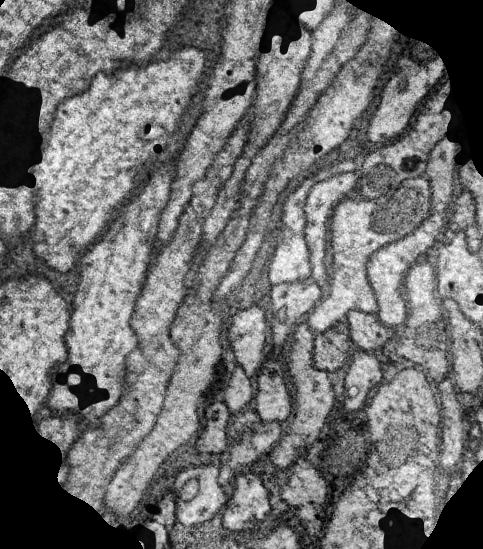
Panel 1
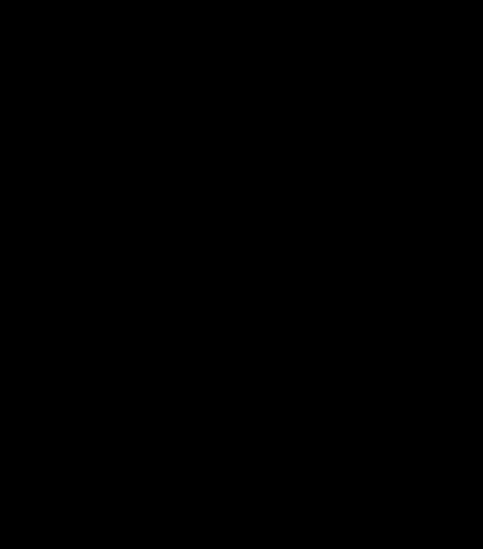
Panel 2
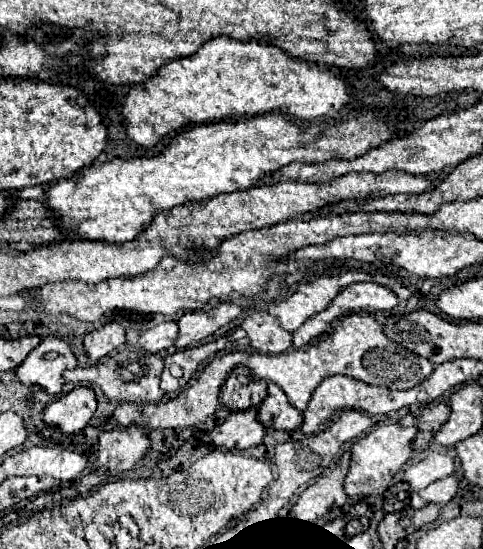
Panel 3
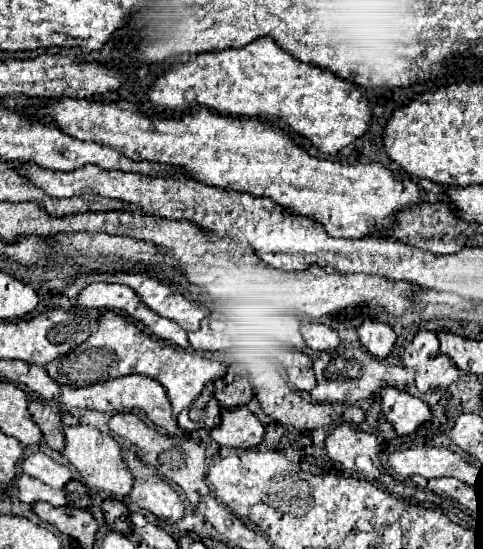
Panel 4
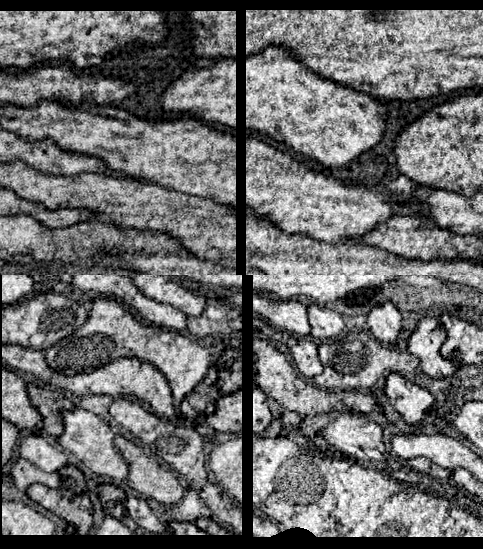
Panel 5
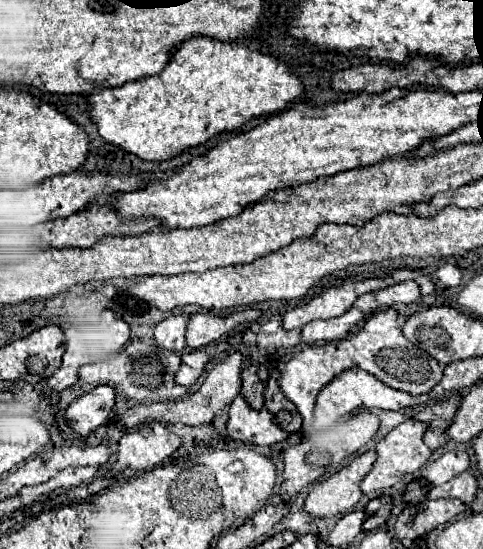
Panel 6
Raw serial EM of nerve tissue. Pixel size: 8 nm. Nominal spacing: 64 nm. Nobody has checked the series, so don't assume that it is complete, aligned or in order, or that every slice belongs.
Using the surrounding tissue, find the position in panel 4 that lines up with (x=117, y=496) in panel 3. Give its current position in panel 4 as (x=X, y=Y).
(x=365, y=496)

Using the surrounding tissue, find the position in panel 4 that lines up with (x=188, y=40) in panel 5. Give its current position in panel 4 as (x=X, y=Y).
(x=194, y=30)

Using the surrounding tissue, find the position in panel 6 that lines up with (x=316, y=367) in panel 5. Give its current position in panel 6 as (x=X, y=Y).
(x=177, y=379)

